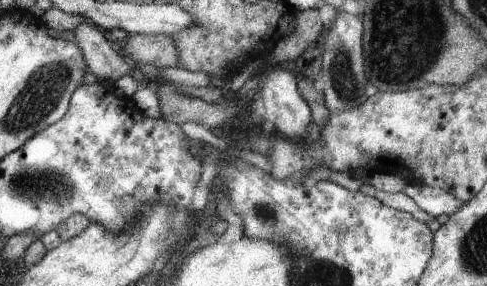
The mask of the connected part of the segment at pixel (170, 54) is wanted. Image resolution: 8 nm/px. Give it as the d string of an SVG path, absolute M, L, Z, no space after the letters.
M131 34L120 53L131 64L150 64L160 69L177 67L174 42L166 34Z

